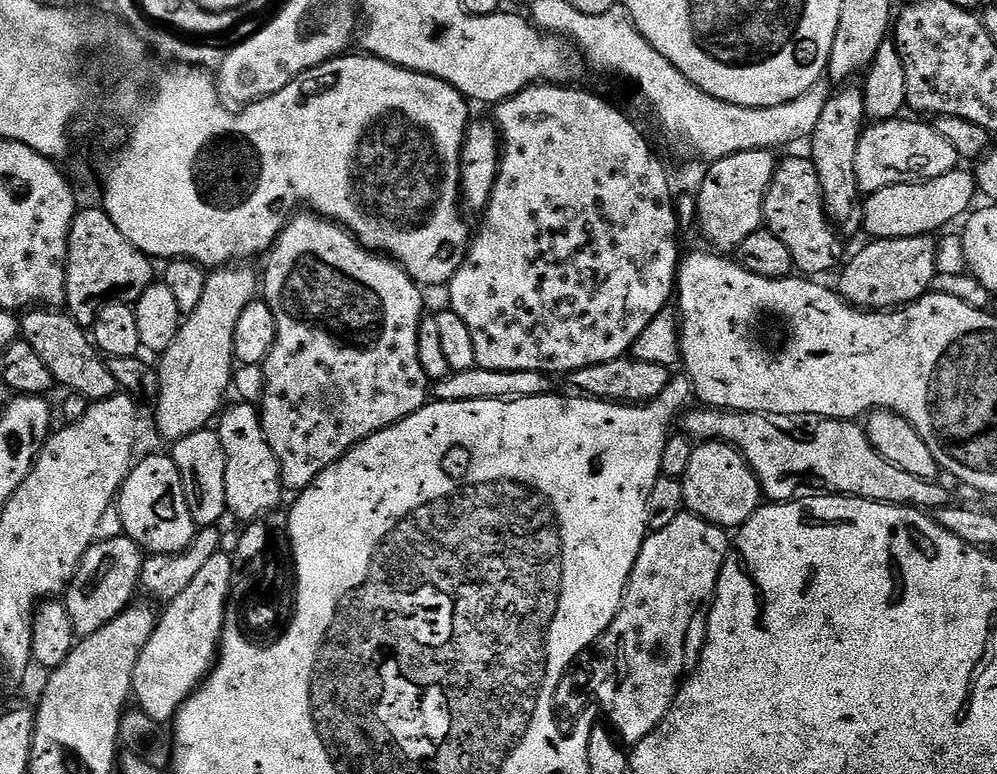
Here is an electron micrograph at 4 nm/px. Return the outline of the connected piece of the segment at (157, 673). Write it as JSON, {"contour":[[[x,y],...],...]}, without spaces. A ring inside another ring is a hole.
{"contour":[[[221,550],[214,554],[214,558],[210,558],[210,562],[206,562],[206,566],[202,566],[202,571],[194,577],[194,582],[190,582],[190,586],[186,586],[186,590],[182,590],[182,594],[178,594],[178,598],[167,601],[166,607],[168,608],[163,613],[159,613],[156,621],[156,629],[154,634],[150,634],[150,638],[146,642],[146,646],[142,650],[142,654],[138,658],[138,666],[134,666],[134,678],[132,679],[132,696],[135,703],[140,707],[143,712],[150,714],[150,718],[154,718],[160,725],[164,726],[168,723],[175,721],[176,713],[186,703],[188,697],[200,687],[208,678],[208,673],[213,671],[214,665],[218,659],[220,650],[220,638],[224,634],[226,621],[224,621],[224,611],[228,608],[228,591],[231,590],[232,584],[234,585],[234,560],[231,555],[226,554],[227,551]]]}

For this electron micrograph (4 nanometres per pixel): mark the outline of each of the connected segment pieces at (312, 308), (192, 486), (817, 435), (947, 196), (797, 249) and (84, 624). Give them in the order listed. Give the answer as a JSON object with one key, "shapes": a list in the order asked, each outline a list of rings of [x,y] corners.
{"shapes":[[[[304,214],[308,216],[296,216],[287,221],[284,226],[283,232],[280,233],[280,237],[276,240],[275,244],[270,249],[270,255],[267,257],[268,269],[265,270],[264,276],[262,272],[262,299],[270,306],[270,310],[274,314],[274,322],[276,323],[276,341],[274,346],[270,350],[270,354],[264,359],[262,365],[265,374],[265,388],[264,395],[261,397],[258,403],[258,411],[260,413],[260,421],[262,422],[262,430],[266,434],[266,442],[270,446],[270,450],[274,450],[274,458],[278,458],[278,466],[280,467],[280,477],[284,483],[285,489],[292,490],[303,490],[310,487],[311,484],[316,483],[318,474],[322,474],[322,470],[326,470],[334,462],[338,462],[343,458],[355,444],[360,444],[369,436],[374,434],[378,430],[383,428],[389,428],[391,424],[396,424],[400,420],[404,420],[410,414],[414,414],[418,409],[423,408],[425,404],[429,403],[430,400],[430,381],[426,370],[422,370],[422,362],[418,358],[418,334],[420,333],[420,322],[426,315],[426,309],[424,309],[424,296],[422,293],[421,285],[417,284],[395,260],[391,258],[385,258],[383,255],[371,252],[369,248],[363,248],[362,245],[357,242],[356,237],[348,231],[347,228],[340,227],[339,223],[326,220],[322,216],[315,214]]],[[[205,430],[195,432],[186,438],[175,441],[171,445],[170,455],[174,463],[178,466],[178,474],[184,483],[184,493],[188,509],[192,515],[192,521],[200,528],[210,528],[219,525],[220,519],[225,519],[228,507],[226,506],[226,454],[222,450],[220,433],[216,430]]],[[[704,406],[693,407],[683,420],[683,431],[693,441],[730,444],[743,454],[744,461],[751,466],[753,474],[758,478],[761,493],[772,502],[793,499],[803,484],[813,484],[816,487],[813,489],[827,489],[832,494],[857,496],[863,500],[877,500],[883,504],[903,504],[921,510],[947,508],[950,504],[948,492],[940,482],[914,478],[914,474],[898,470],[898,466],[894,466],[886,458],[882,458],[878,450],[874,450],[874,446],[868,440],[867,431],[861,425],[859,428],[859,423],[851,420],[822,420],[819,416],[809,416],[807,419],[797,419],[794,416],[765,416],[762,412],[729,412],[723,408]]],[[[953,170],[933,180],[886,186],[871,193],[864,200],[863,231],[877,240],[914,238],[932,236],[939,228],[954,223],[956,219],[959,221],[973,207],[972,199],[978,196],[975,175],[971,171],[960,171]]],[[[807,155],[788,156],[777,163],[776,173],[764,199],[763,227],[772,232],[774,238],[780,239],[786,250],[790,250],[795,271],[805,277],[823,277],[820,276],[823,272],[830,271],[832,267],[835,269],[841,263],[840,255],[844,252],[840,245],[842,240],[824,212],[818,174]]],[[[126,535],[101,540],[86,550],[62,596],[77,637],[83,638],[102,630],[102,626],[121,616],[125,608],[133,603],[132,595],[140,588],[140,575],[145,559],[145,549]]]]}

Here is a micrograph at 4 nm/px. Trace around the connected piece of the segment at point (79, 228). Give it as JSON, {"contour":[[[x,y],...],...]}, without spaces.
{"contour":[[[81,207],[72,220],[72,229],[68,235],[68,269],[66,270],[66,308],[73,321],[81,324],[84,330],[91,329],[96,322],[96,313],[109,302],[134,302],[154,283],[152,276],[153,261],[142,250],[138,250],[110,222],[110,218],[104,213],[103,207]]]}

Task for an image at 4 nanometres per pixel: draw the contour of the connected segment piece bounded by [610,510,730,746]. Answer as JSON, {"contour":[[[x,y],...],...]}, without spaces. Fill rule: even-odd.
{"contour":[[[687,510],[674,518],[670,526],[662,526],[662,530],[649,532],[644,539],[628,585],[624,588],[624,600],[620,603],[616,620],[612,623],[618,634],[622,634],[624,664],[628,677],[624,680],[620,700],[616,700],[616,712],[610,717],[610,724],[625,745],[634,746],[642,742],[642,738],[650,735],[663,722],[676,703],[676,695],[680,693],[684,681],[696,671],[708,633],[708,615],[712,609],[712,601],[716,599],[716,584],[720,581],[720,571],[729,551],[730,536],[725,529],[706,522],[701,516],[693,516]]]}

